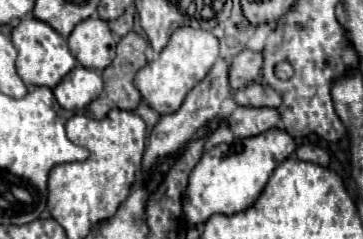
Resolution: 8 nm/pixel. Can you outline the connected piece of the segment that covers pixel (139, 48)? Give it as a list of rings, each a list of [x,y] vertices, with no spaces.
[[[129,32],[117,42],[117,56],[111,66],[103,70],[105,94],[121,110],[135,110],[141,102],[139,90],[133,86],[133,76],[147,64],[145,48],[147,42],[139,34]]]

